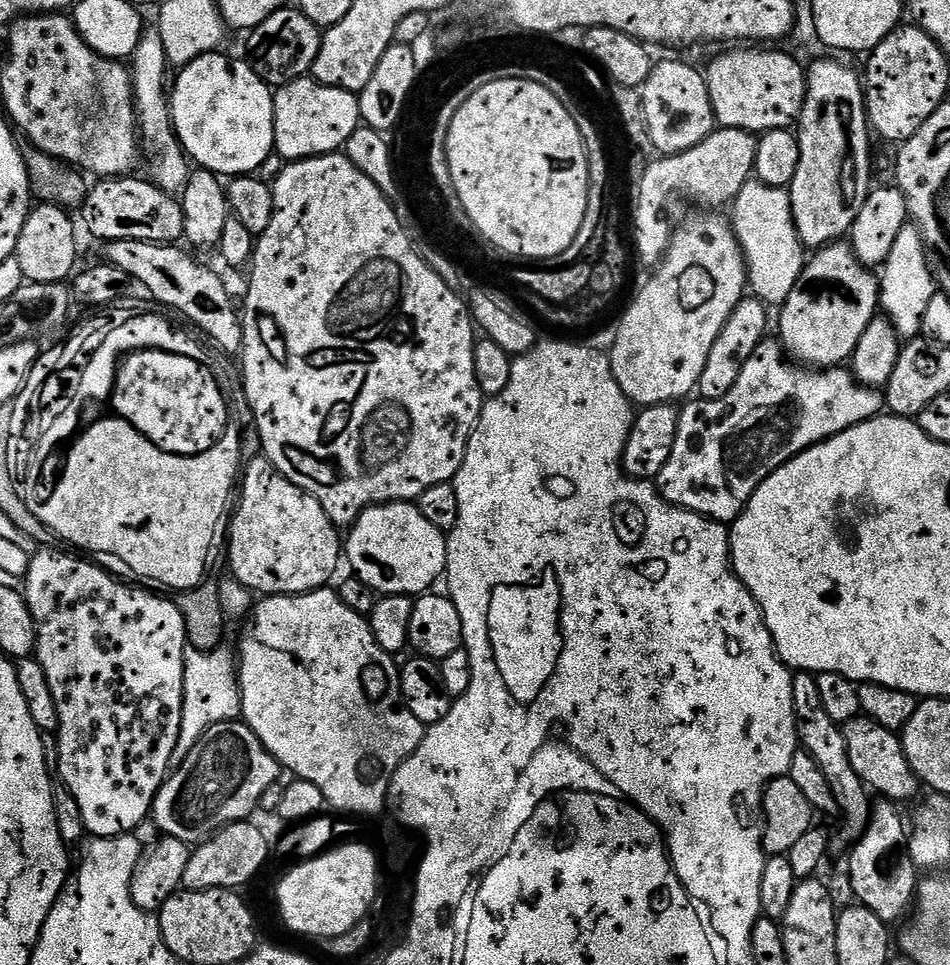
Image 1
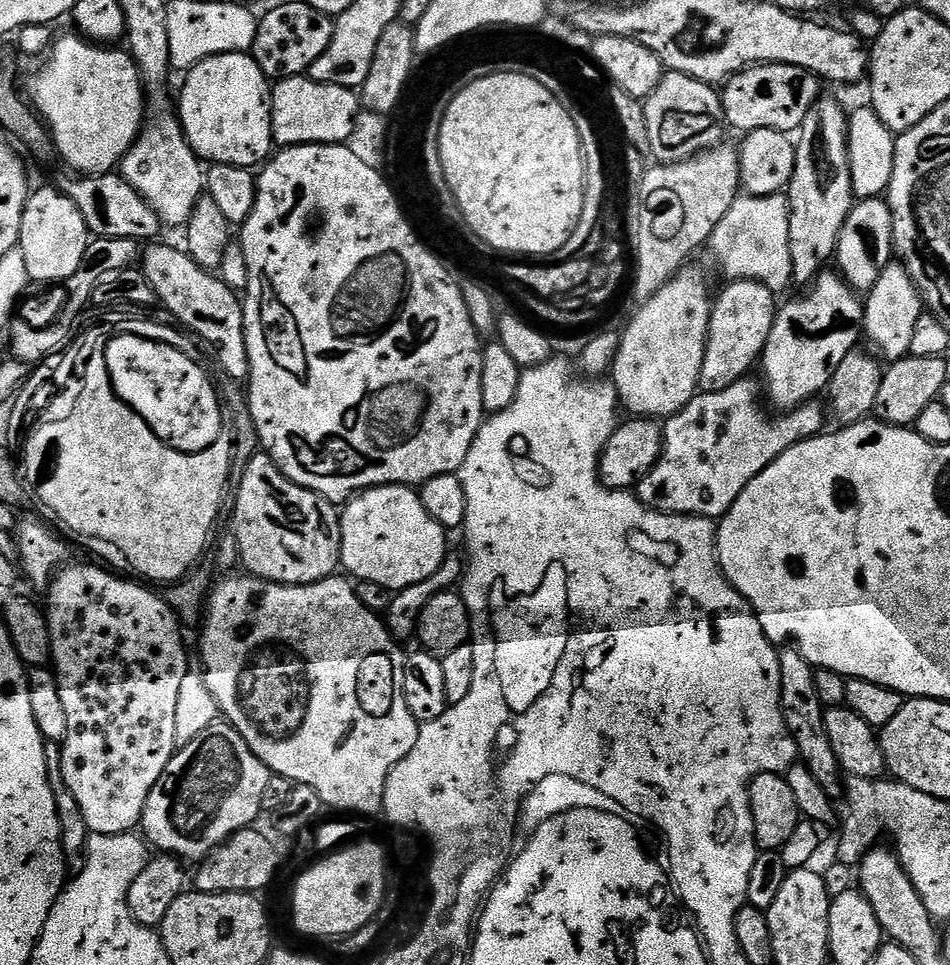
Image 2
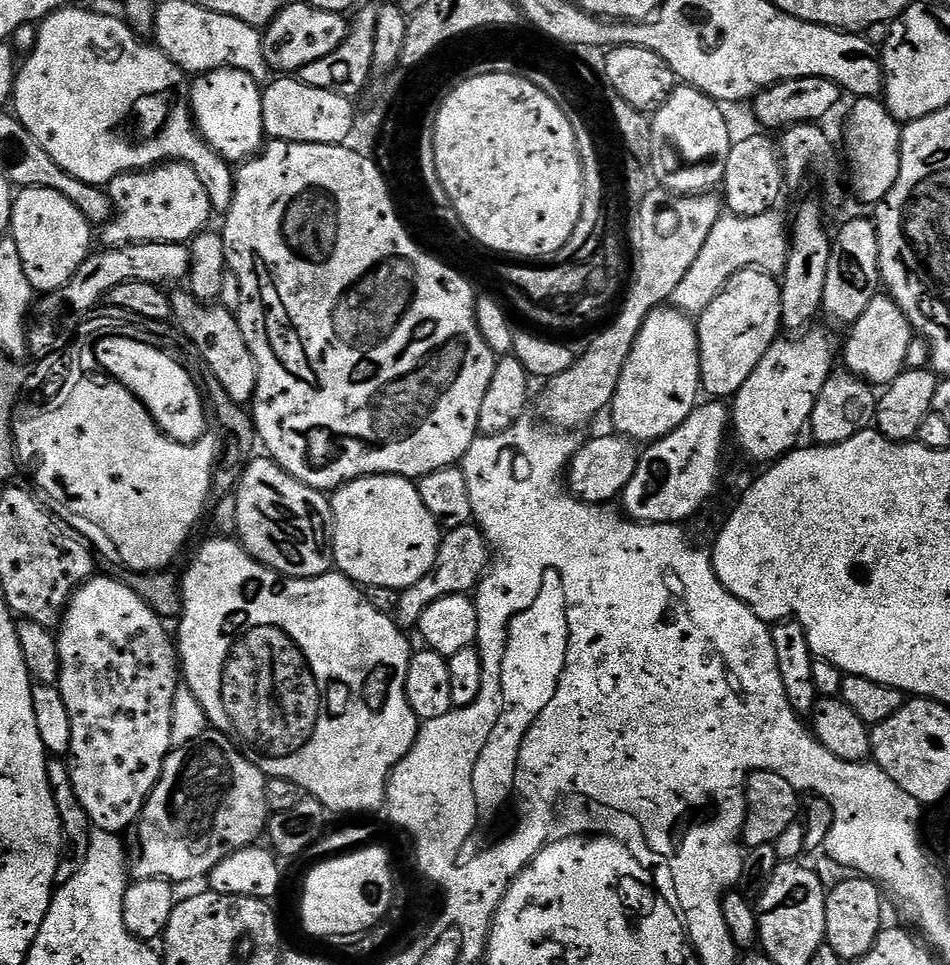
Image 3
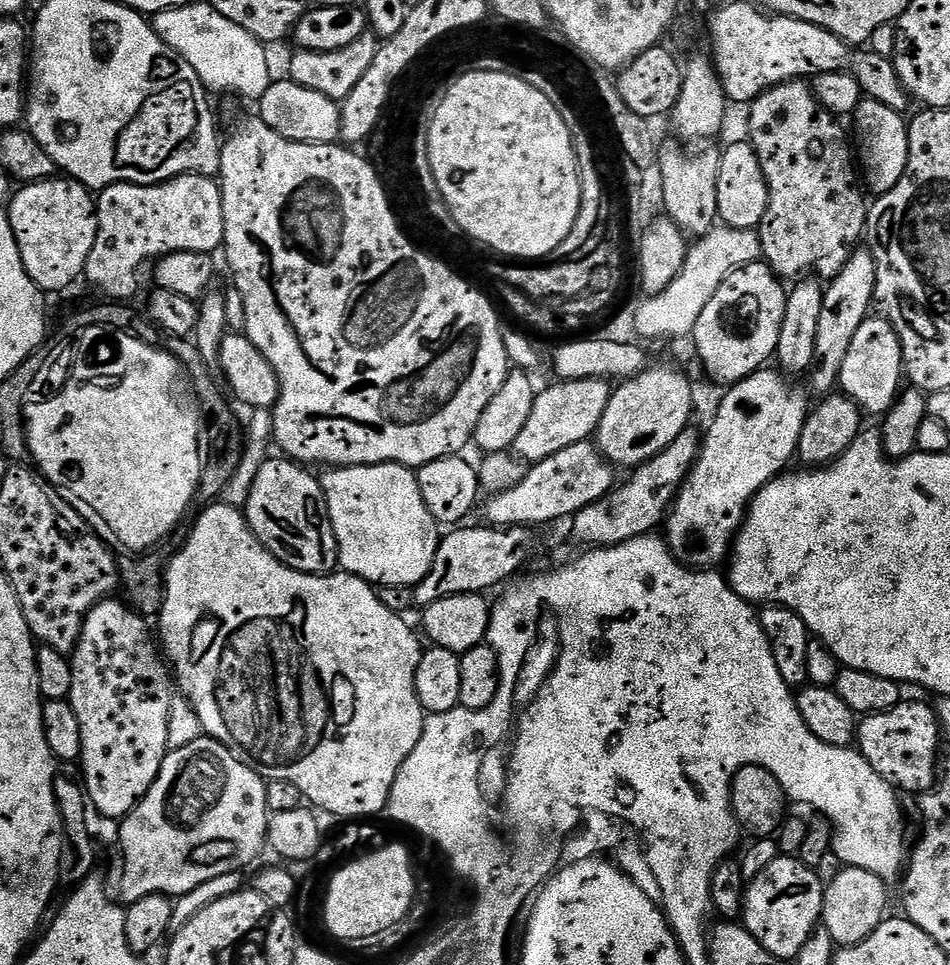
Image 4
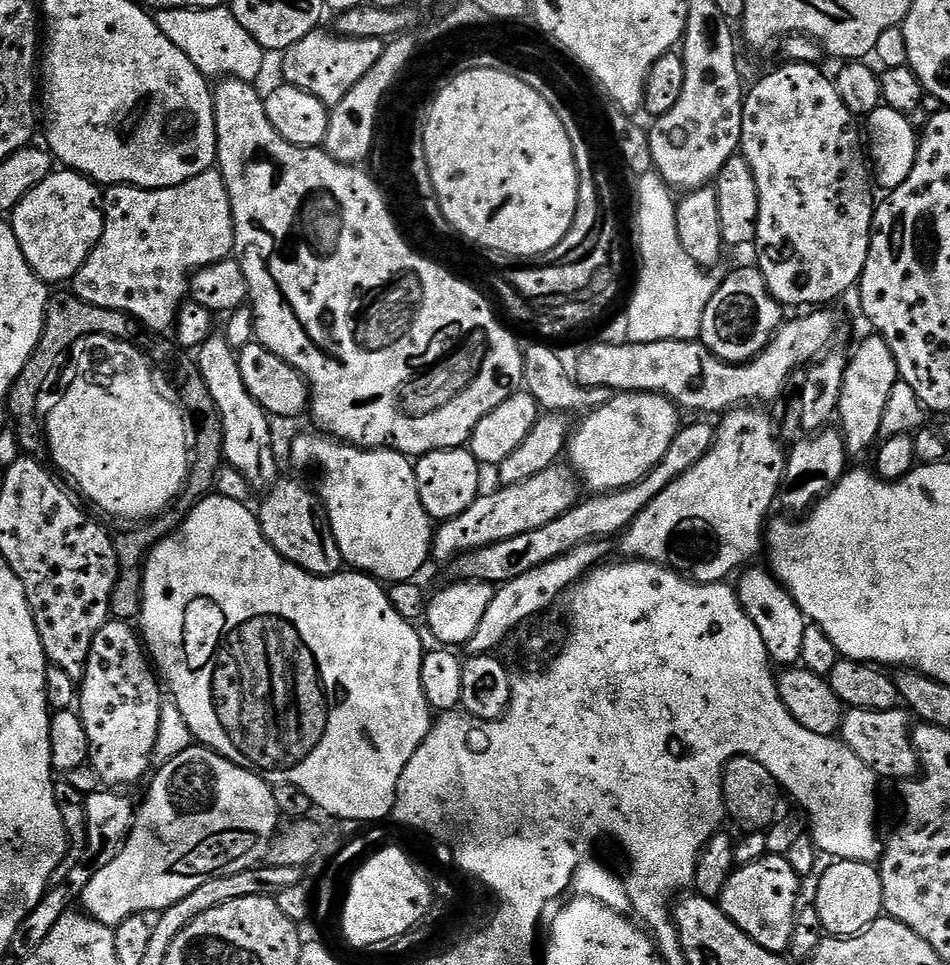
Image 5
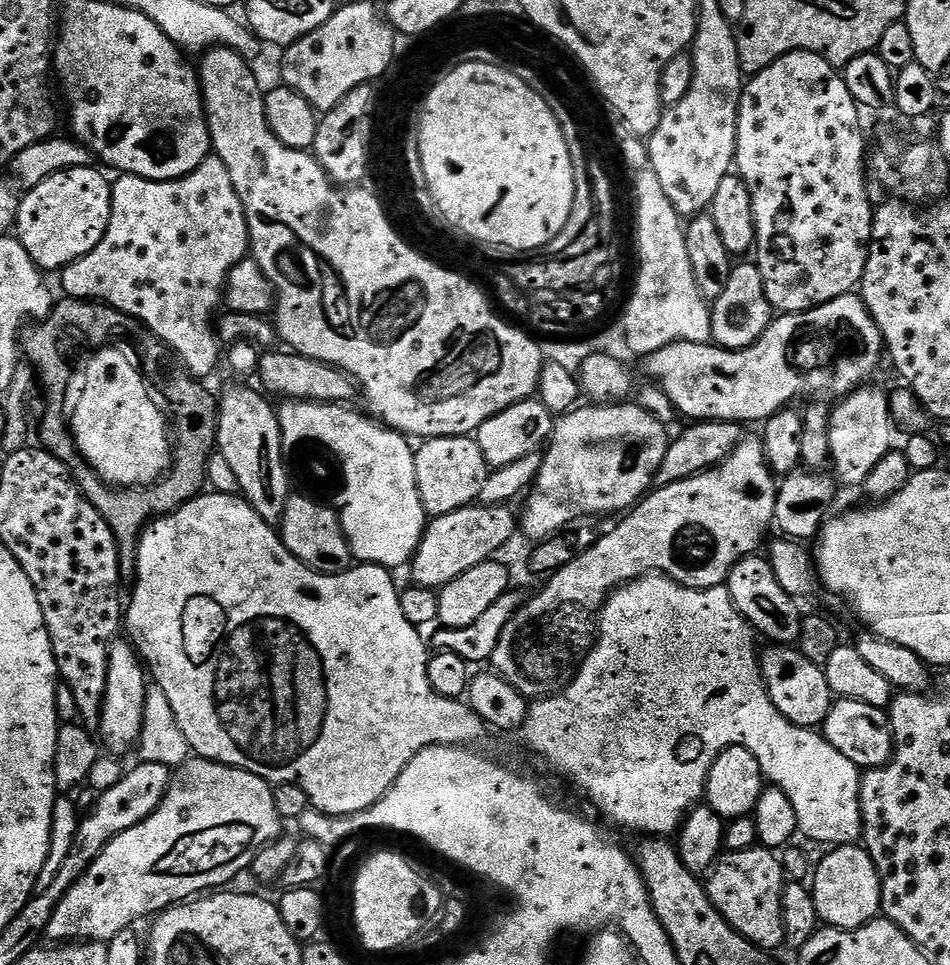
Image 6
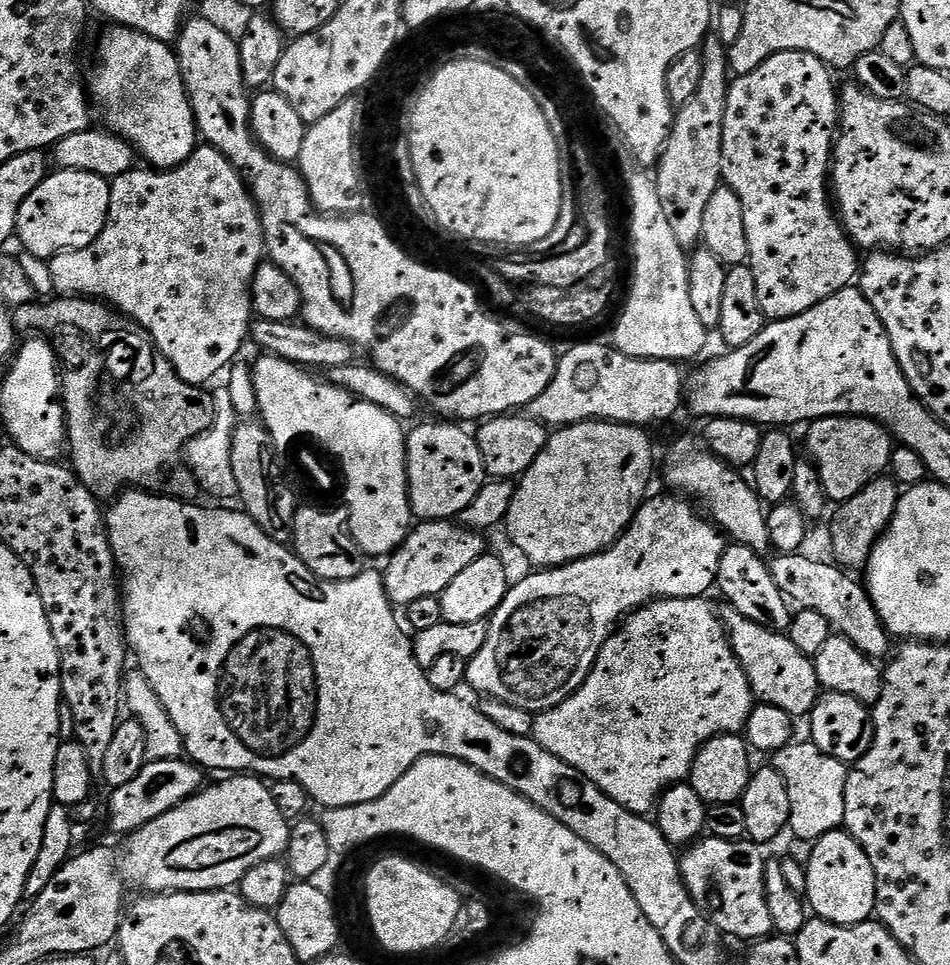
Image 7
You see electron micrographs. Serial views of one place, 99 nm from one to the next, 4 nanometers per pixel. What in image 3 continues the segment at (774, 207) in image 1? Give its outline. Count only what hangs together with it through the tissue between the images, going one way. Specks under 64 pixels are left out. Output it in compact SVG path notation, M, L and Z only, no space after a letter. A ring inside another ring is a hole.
M773 210L757 216L721 215L720 221L710 230L710 238L706 238L706 246L694 258L694 266L686 270L686 278L678 282L678 290L674 290L671 303L685 314L699 314L718 298L718 294L730 282L734 274L747 268L758 268L779 277L788 264L790 234L786 229L786 220Z

